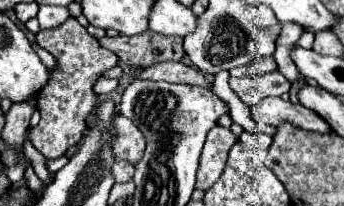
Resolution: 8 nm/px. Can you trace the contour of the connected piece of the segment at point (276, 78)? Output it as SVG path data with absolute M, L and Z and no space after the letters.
M279 71L255 77L231 77L229 85L245 105L255 105L267 95L283 95L291 89Z

